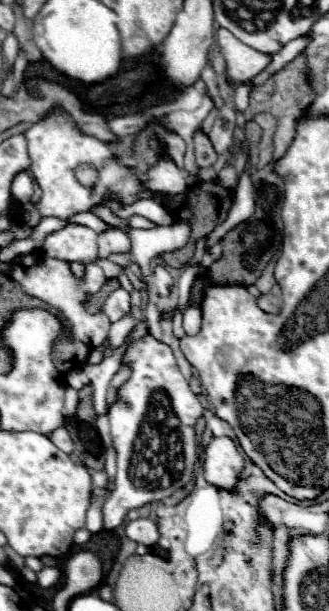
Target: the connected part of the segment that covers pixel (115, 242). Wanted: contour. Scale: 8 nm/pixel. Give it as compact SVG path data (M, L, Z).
M107 229L99 233L99 257L109 257L111 253L127 253L131 249L131 239L125 231Z

